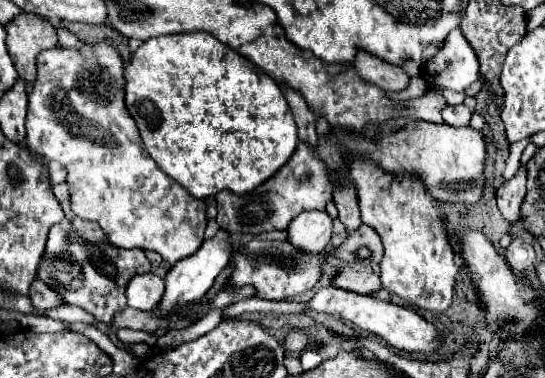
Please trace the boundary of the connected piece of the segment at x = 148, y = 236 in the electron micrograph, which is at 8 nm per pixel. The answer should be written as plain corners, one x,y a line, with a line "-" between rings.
85,44
81,50
51,48
39,54
37,70
37,82
29,88
25,144
41,158
65,164
73,212
85,220
97,222
113,246
137,246
141,250
159,252
171,266
197,252
197,248
203,244
207,224
205,202
191,198
183,186
161,172
161,168
143,148
137,124
129,116
123,100
125,80
119,52
107,44

